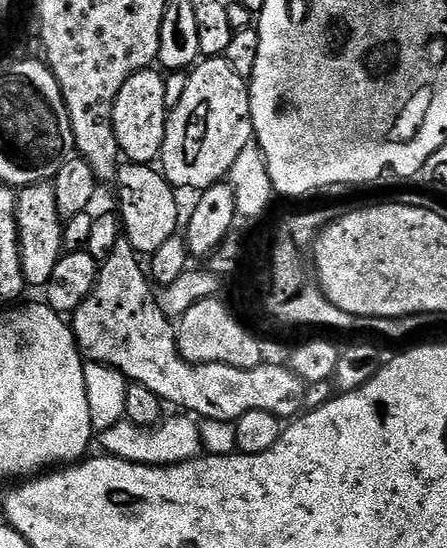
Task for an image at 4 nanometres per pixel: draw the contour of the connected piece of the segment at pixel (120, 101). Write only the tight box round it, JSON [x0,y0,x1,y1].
[114,67,170,165]

